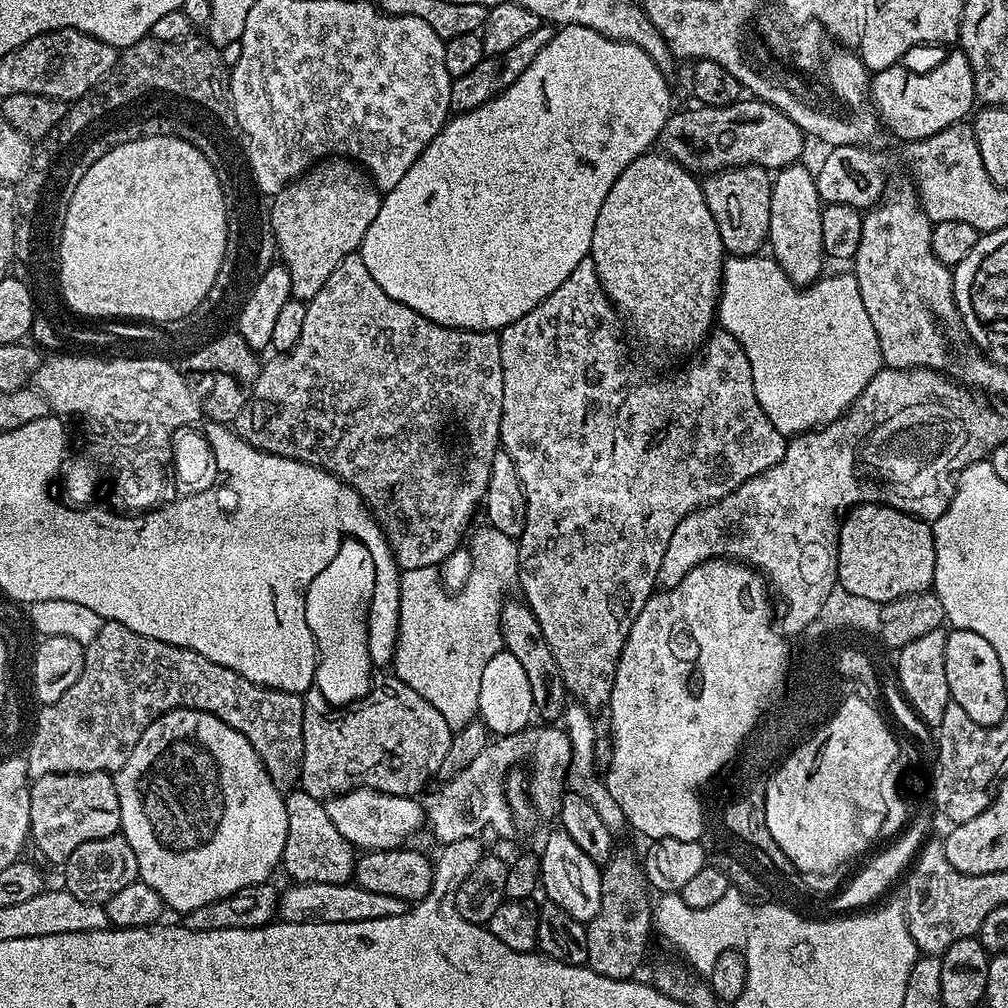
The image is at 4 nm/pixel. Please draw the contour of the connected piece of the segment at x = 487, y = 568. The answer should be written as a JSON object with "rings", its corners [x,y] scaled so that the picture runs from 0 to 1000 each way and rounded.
{"rings":[[[480,522],[468,536],[466,547],[469,564],[463,579],[453,587],[447,587],[438,575],[435,562],[421,562],[418,564],[399,565],[396,577],[396,631],[393,634],[391,665],[394,670],[405,671],[409,684],[435,704],[449,725],[457,723],[473,713],[476,696],[476,680],[479,666],[486,654],[500,644],[500,630],[497,629],[497,605],[504,588],[515,578],[516,559],[513,554],[515,541],[506,532]]]}

